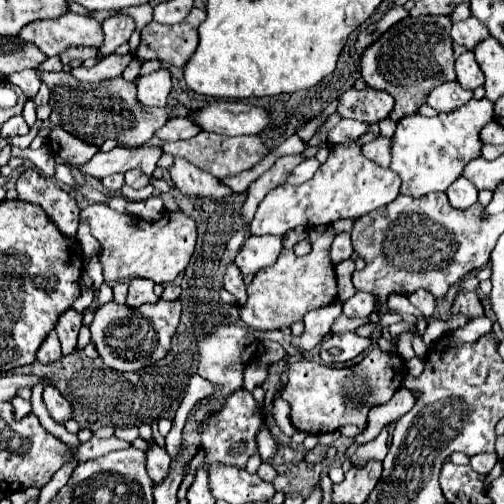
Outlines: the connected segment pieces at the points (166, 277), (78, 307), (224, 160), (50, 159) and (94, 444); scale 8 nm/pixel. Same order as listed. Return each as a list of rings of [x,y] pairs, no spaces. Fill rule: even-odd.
[[[90,204],[80,212],[80,218],[90,224],[90,234],[100,242],[98,260],[104,268],[104,282],[130,282],[132,278],[148,278],[156,284],[172,282],[188,264],[198,228],[196,222],[182,212],[166,212],[156,222],[120,214],[106,204]]]
[[[82,288],[82,296],[74,302],[74,306],[72,306],[72,310],[76,310],[78,314],[84,314],[90,306],[92,306],[92,300],[94,300],[94,294],[92,294],[92,290],[90,288]]]
[[[200,132],[190,140],[176,140],[176,142],[164,142],[162,150],[174,156],[182,156],[186,160],[190,160],[194,166],[198,166],[204,172],[210,172],[216,178],[222,176],[234,176],[240,174],[248,168],[252,168],[254,164],[258,164],[264,156],[266,156],[266,146],[262,144],[262,140],[258,140],[258,136],[220,136],[214,132]]]
[[[45,145],[37,150],[26,148],[21,149],[17,146],[12,146],[11,156],[26,158],[33,162],[34,166],[46,177],[53,177],[55,172],[54,153],[49,145]]]
[[[114,436],[104,439],[92,437],[80,445],[75,454],[75,459],[80,464],[86,460],[98,458],[102,454],[106,454],[106,452],[122,450],[122,448],[130,448],[130,444],[128,442],[122,442],[122,440],[114,438]]]

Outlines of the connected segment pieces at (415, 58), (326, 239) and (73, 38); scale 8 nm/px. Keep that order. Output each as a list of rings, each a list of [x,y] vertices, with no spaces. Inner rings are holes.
[[[408,16],[394,24],[394,28],[390,28],[362,52],[362,80],[368,86],[384,90],[394,98],[394,108],[390,112],[394,122],[418,112],[436,86],[456,80],[450,24],[450,16]]]
[[[322,226],[310,230],[312,252],[308,256],[296,256],[292,250],[282,248],[278,260],[272,266],[262,268],[248,286],[248,300],[240,306],[240,318],[254,330],[278,330],[282,326],[292,326],[294,322],[302,320],[306,312],[328,306],[336,300],[336,274],[334,266],[328,258],[330,244],[334,240],[334,228]]]
[[[64,12],[60,18],[34,20],[26,24],[18,38],[38,46],[46,56],[58,56],[68,46],[102,46],[100,22],[92,16]]]

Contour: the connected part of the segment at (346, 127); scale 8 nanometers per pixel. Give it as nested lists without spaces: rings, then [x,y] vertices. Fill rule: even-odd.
[[[342,118],[342,120],[328,132],[326,142],[338,144],[338,142],[342,142],[342,140],[356,140],[356,138],[360,138],[366,130],[368,130],[368,124],[366,124],[366,122]]]

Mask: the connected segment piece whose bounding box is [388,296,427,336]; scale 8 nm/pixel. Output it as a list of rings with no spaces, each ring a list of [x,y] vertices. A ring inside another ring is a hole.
[[[390,296],[390,300],[388,300],[388,308],[396,310],[398,314],[410,314],[410,316],[414,316],[417,320],[418,334],[420,334],[420,336],[423,335],[427,327],[424,314],[422,314],[418,308],[414,308],[406,296]]]

